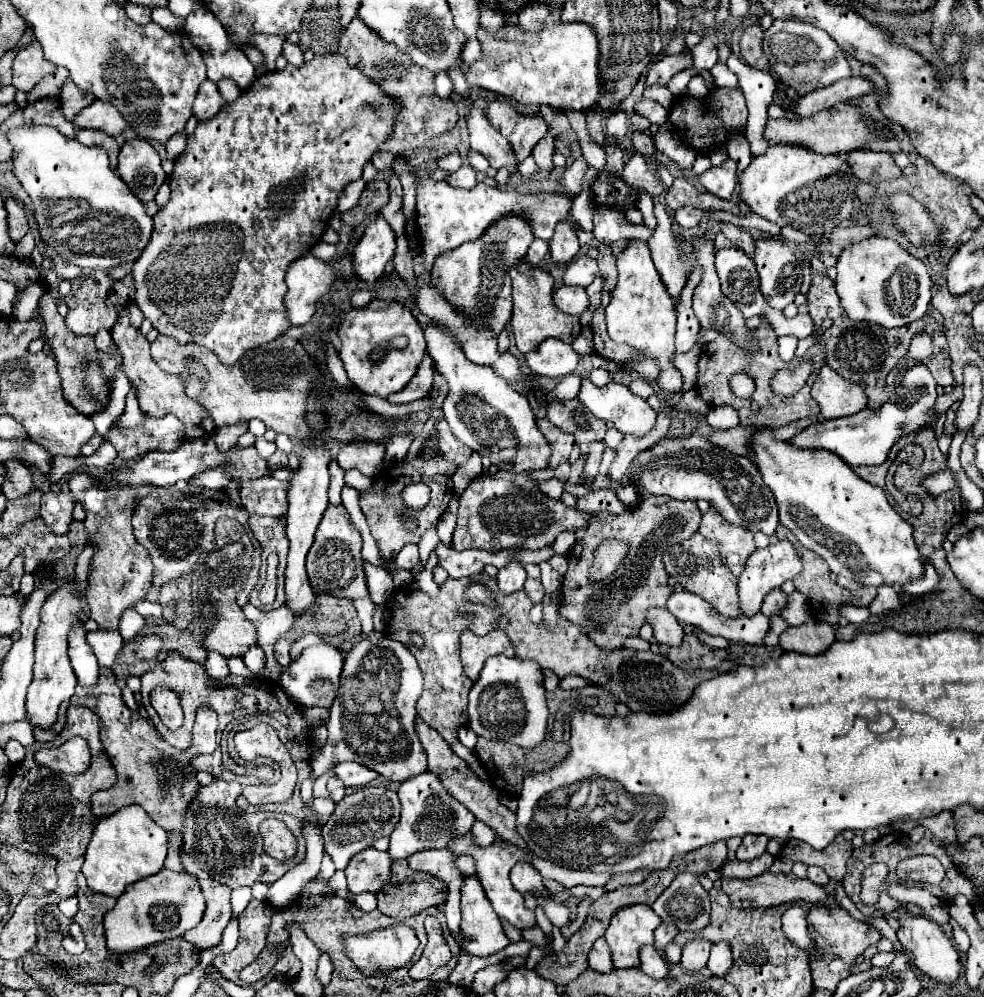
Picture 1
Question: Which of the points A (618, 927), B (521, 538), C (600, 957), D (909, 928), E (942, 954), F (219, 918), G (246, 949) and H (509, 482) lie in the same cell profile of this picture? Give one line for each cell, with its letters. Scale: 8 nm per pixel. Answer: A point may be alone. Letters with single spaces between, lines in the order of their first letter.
A
B H
C
D E
F
G

